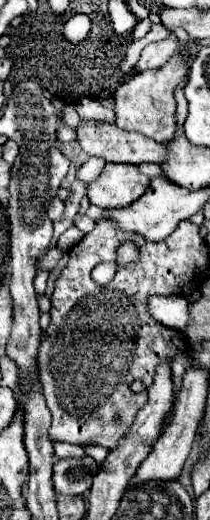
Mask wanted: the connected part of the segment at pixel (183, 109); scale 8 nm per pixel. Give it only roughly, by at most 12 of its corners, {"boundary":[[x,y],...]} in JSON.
{"boundary":[[177,89],[177,127],[181,131],[181,123],[187,117],[187,99],[183,89]]}

